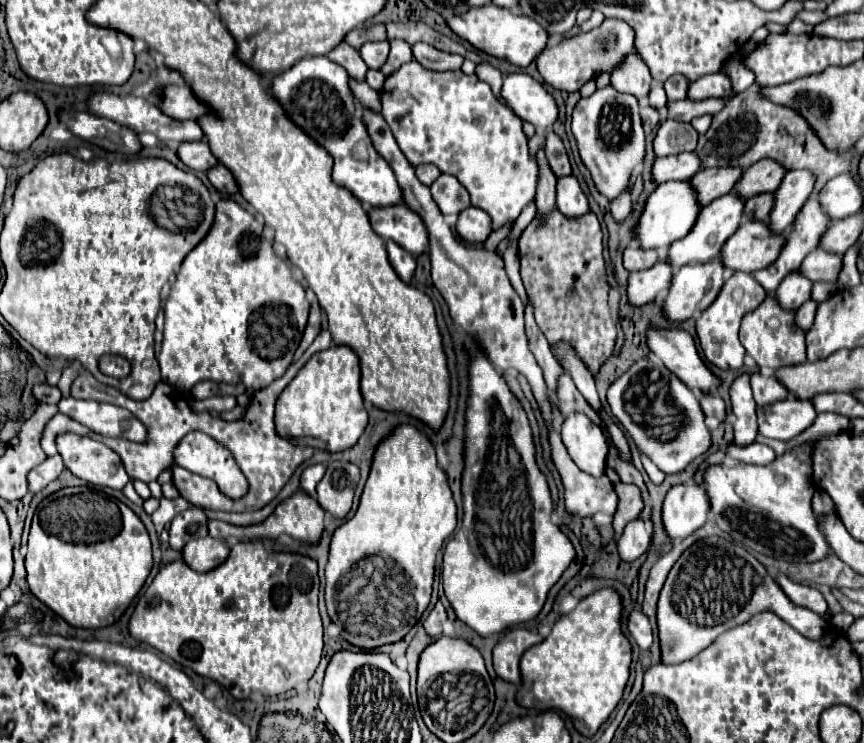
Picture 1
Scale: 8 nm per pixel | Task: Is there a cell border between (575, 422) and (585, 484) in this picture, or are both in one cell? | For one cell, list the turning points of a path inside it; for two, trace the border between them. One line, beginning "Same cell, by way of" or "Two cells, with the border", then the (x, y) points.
Two cells, with the border (560, 430), (562, 442), (570, 458), (578, 465), (580, 470), (587, 472), (593, 477), (602, 477), (605, 474)

